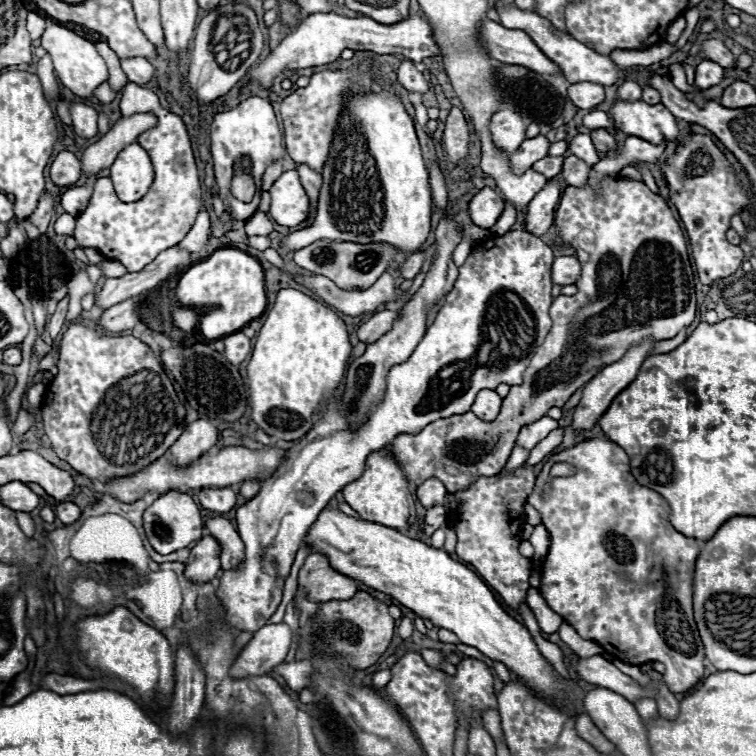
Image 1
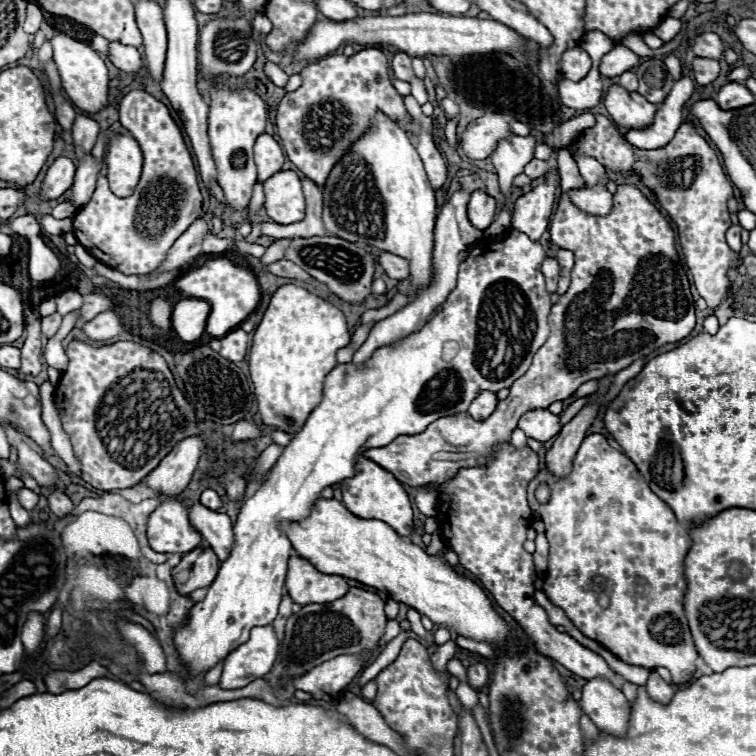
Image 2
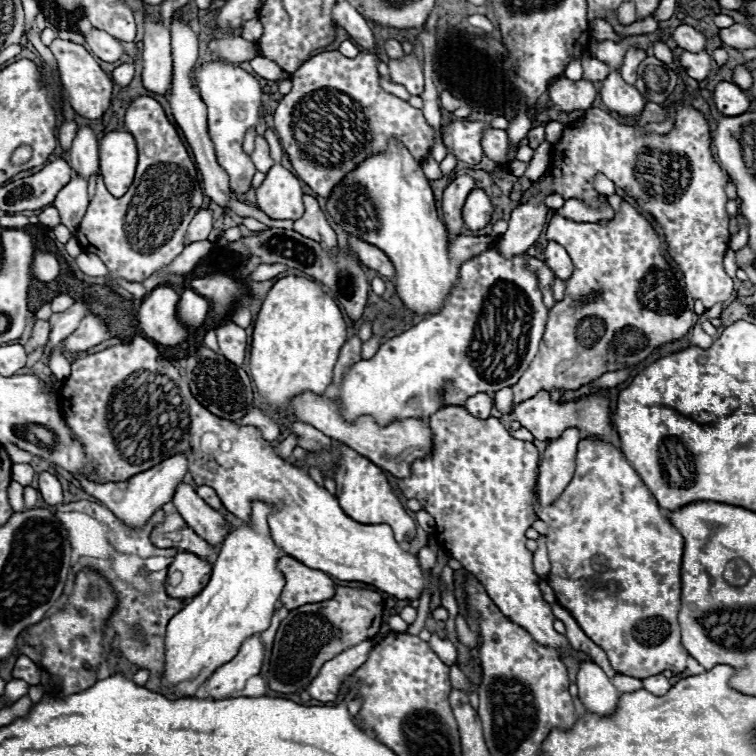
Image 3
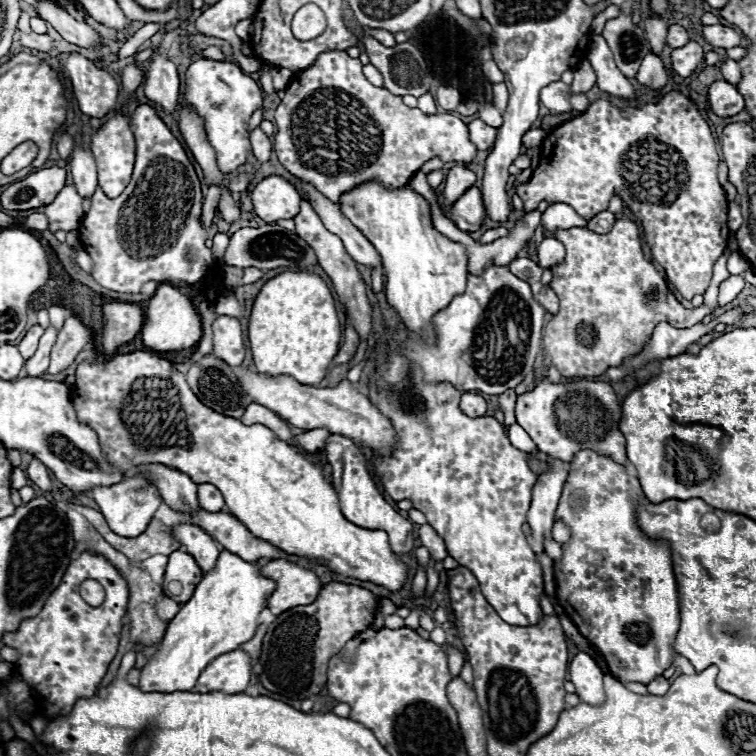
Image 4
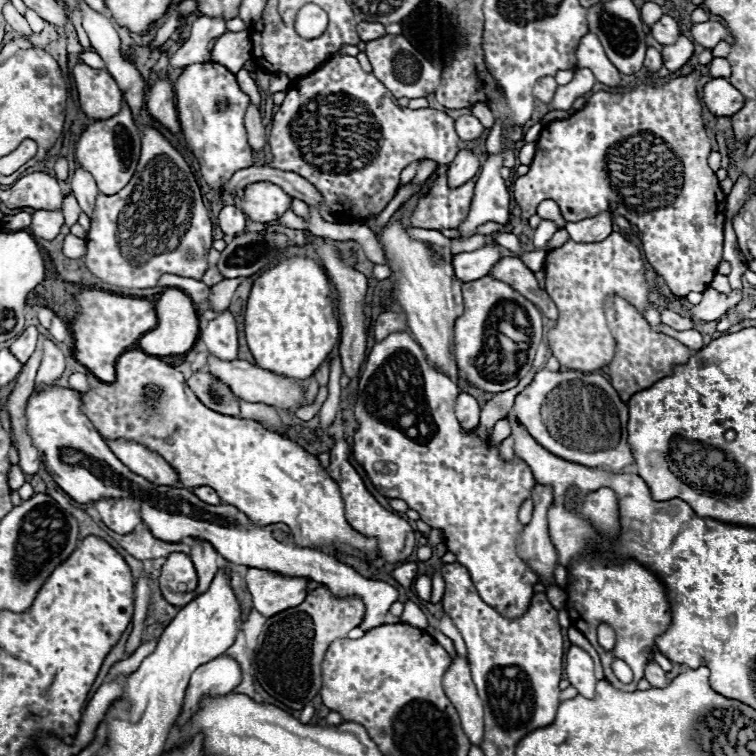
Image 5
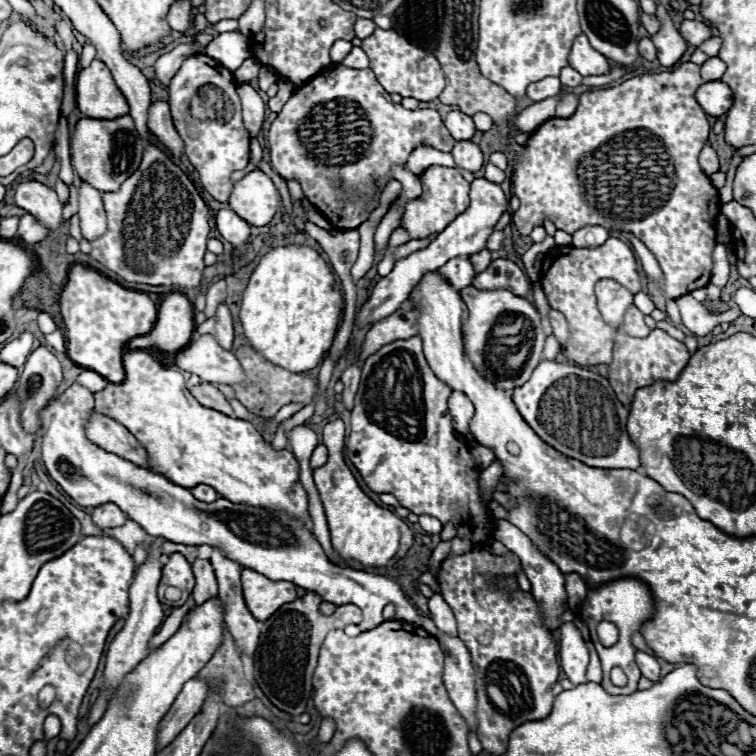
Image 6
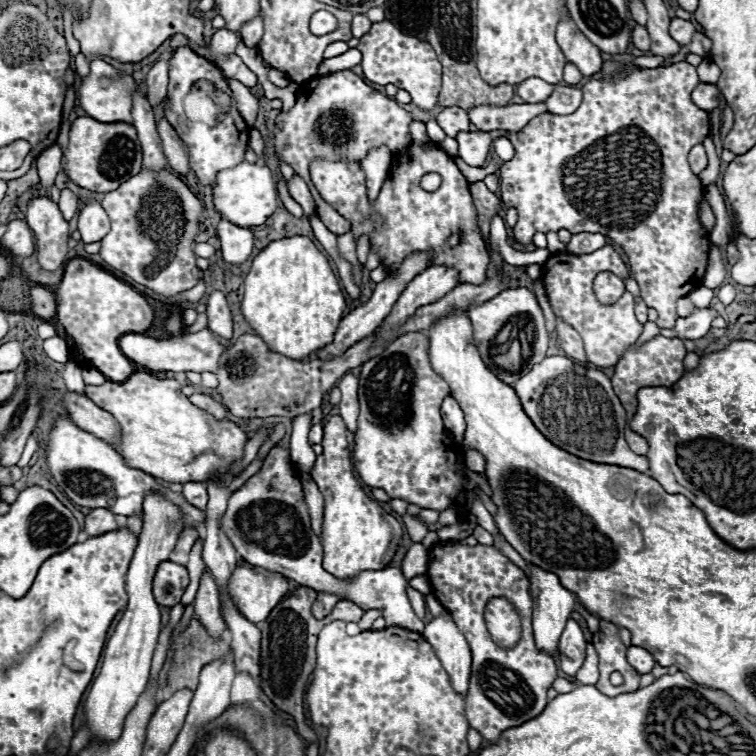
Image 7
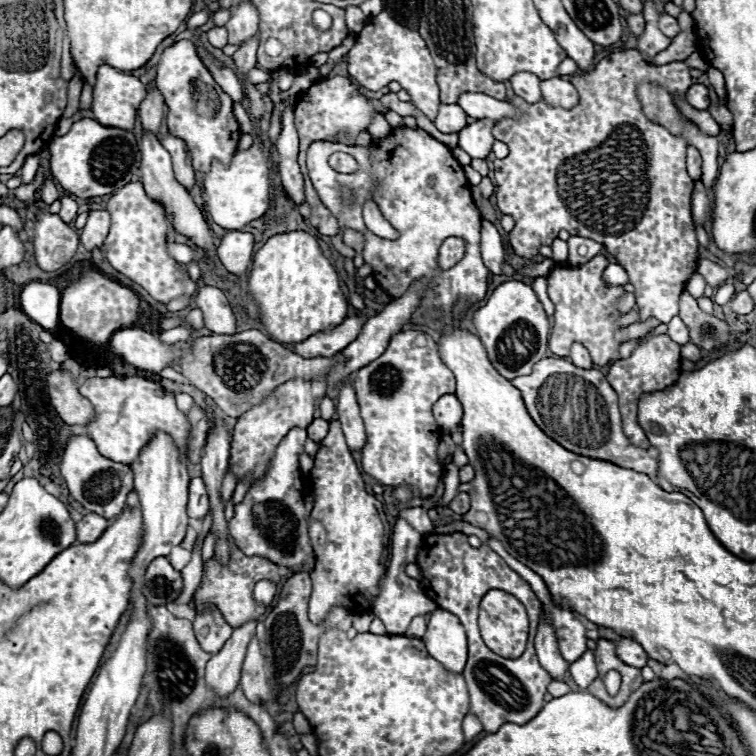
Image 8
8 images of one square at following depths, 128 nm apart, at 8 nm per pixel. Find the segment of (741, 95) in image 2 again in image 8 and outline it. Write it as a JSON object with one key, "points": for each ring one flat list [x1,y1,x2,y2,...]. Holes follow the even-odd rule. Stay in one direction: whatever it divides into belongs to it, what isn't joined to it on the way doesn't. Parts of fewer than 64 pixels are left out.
{"points":[[692,84,686,92,686,100,690,106,698,108,698,110,706,110,710,106,710,98,708,98,708,88,704,84]]}

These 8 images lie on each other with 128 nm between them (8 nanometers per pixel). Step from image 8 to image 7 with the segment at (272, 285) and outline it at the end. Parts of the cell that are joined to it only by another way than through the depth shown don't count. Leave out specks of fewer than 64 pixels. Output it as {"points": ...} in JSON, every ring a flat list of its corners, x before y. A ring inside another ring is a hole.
{"points":[[308,236,272,240,254,256,244,286,242,314,272,350,292,360,306,360,334,340,346,300,330,262]]}

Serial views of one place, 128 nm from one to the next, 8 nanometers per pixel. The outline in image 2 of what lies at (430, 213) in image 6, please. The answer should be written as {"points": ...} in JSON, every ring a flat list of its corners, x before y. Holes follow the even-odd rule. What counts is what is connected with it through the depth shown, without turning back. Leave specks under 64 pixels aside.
{"points":[[474,190,468,202,468,218,474,228,486,230,496,214,496,200,482,190]]}

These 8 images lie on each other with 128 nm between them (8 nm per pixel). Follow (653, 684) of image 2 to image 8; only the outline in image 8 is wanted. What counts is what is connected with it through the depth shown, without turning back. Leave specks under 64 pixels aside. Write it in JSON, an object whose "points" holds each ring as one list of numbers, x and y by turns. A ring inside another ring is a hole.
{"points":[[620,638,616,644,616,656,628,664,628,666,634,666,634,668,644,668,646,666,646,660,648,660,648,654,642,650,642,646,630,638]]}

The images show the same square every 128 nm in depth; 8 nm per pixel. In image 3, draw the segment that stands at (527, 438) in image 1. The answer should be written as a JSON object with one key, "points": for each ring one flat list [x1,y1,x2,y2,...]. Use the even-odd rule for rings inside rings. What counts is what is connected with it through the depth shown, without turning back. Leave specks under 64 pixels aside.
{"points":[[594,390,590,392,588,396,580,396,576,400,560,400,560,402,554,402,550,398,548,392,538,392,536,396,532,396,530,400,524,400,522,404,516,404,514,406,514,416,516,420,532,432,534,440,540,440,540,442,554,442,558,440,558,436,562,436,562,432,566,428,578,428,578,430,586,430,586,436,590,440,598,440,598,442,610,442,610,444,616,444,618,442,618,434,612,426,612,420,610,420,610,400,608,396,604,396,600,390]]}

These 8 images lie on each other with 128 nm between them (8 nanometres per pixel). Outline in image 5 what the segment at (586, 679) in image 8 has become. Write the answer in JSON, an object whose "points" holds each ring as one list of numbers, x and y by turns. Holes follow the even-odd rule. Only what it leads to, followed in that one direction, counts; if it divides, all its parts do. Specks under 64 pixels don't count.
{"points":[[571,626,567,630,567,635,571,643,584,648,584,650,590,654,594,662,594,674,596,674,598,680,602,680,602,678,604,678,604,674,602,674,602,664,600,664,600,657,595,648,575,626]]}

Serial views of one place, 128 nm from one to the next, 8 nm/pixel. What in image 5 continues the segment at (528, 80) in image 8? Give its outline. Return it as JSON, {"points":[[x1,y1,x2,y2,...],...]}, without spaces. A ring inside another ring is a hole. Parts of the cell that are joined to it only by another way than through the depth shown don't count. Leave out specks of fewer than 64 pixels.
{"points":[[544,76,544,78,538,80,538,84,534,86,534,98,542,100,544,104,548,104,548,102,552,100,556,88,558,88,558,84,556,84,554,76]]}

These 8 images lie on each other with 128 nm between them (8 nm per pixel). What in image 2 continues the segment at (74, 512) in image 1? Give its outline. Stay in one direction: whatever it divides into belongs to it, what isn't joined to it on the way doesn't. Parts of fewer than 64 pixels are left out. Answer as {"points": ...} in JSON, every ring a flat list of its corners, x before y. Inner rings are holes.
{"points":[[50,488,50,496,48,496,48,506,50,506,50,512,54,512,56,516,66,516,74,506,72,506,72,500,64,494,62,488]]}

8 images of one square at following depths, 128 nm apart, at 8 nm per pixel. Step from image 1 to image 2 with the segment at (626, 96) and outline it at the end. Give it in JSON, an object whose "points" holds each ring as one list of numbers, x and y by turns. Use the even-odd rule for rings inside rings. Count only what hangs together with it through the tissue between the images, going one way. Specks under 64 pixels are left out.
{"points":[[626,70,624,74,620,74,620,86,624,86,624,88,630,90,630,92,636,92,636,88,638,88,638,78,636,78,636,74,634,74,632,70]]}

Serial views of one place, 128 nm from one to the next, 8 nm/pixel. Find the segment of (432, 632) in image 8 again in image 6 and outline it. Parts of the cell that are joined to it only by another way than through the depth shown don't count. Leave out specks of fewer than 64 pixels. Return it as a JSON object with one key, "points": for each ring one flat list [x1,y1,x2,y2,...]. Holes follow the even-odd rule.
{"points":[[444,632,436,634,436,640,440,642,444,654,446,654,446,666,444,666,444,684,448,688,450,700,458,708,458,712,466,718,470,724,470,730,476,732,476,690,474,690,474,666,468,648,458,636,450,636]]}

